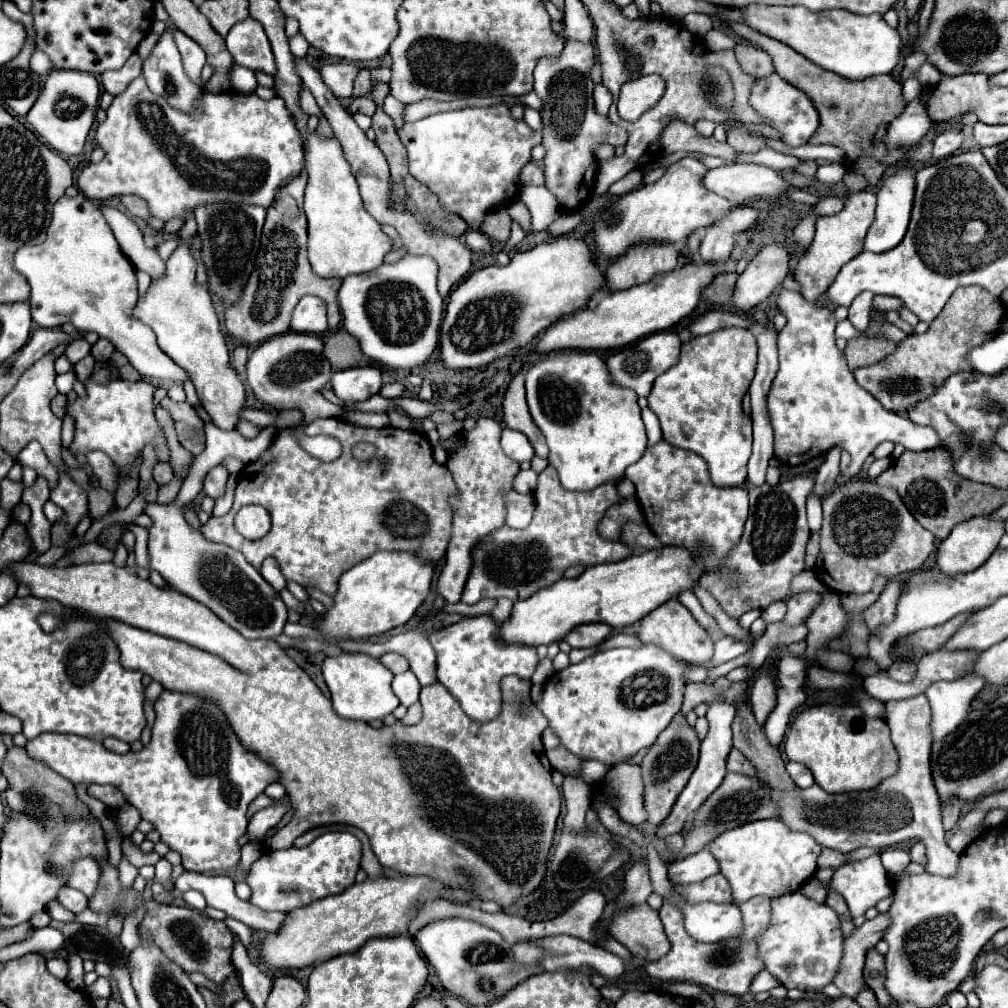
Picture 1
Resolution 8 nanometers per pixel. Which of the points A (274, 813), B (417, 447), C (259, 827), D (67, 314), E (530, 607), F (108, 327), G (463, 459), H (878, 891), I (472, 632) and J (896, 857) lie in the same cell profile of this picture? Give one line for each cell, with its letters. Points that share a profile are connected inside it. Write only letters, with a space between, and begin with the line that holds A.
A C
B
D F
E
G
H
I
J

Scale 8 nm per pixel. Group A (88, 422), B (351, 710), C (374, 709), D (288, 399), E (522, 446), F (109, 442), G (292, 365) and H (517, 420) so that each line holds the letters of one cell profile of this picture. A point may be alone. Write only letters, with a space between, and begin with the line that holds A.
A F
B C
D G
E
H

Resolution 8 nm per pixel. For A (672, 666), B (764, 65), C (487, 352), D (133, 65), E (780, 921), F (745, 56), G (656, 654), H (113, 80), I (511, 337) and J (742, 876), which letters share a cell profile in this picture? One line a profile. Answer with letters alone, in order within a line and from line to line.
A G
B F
C I
D H
E
J

